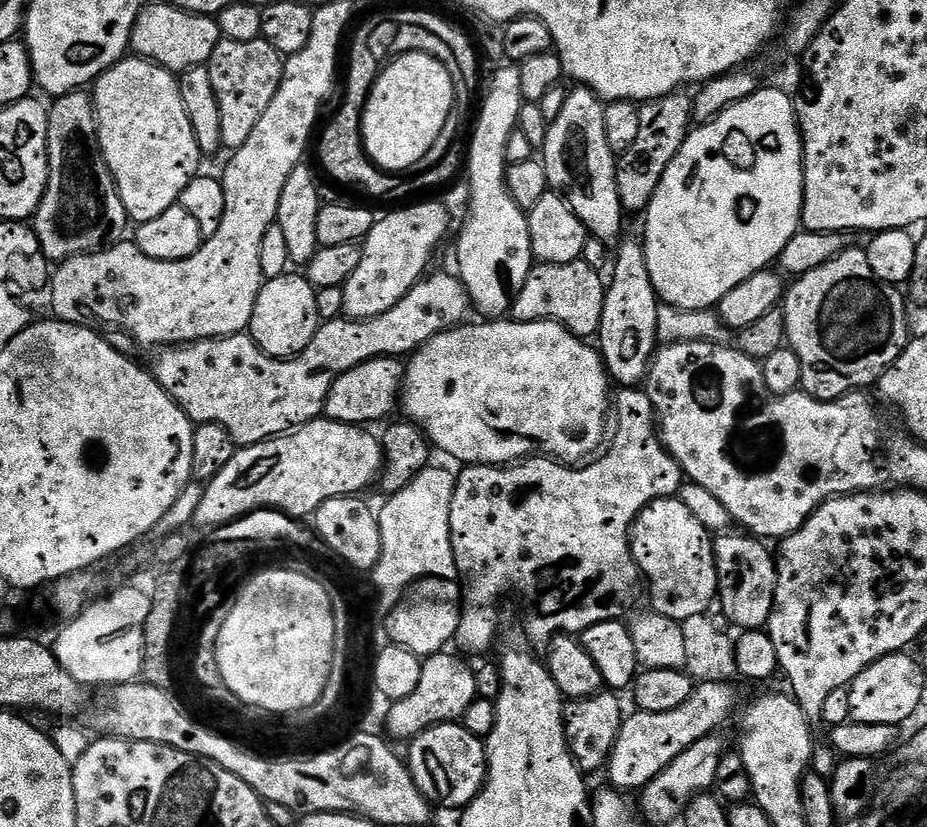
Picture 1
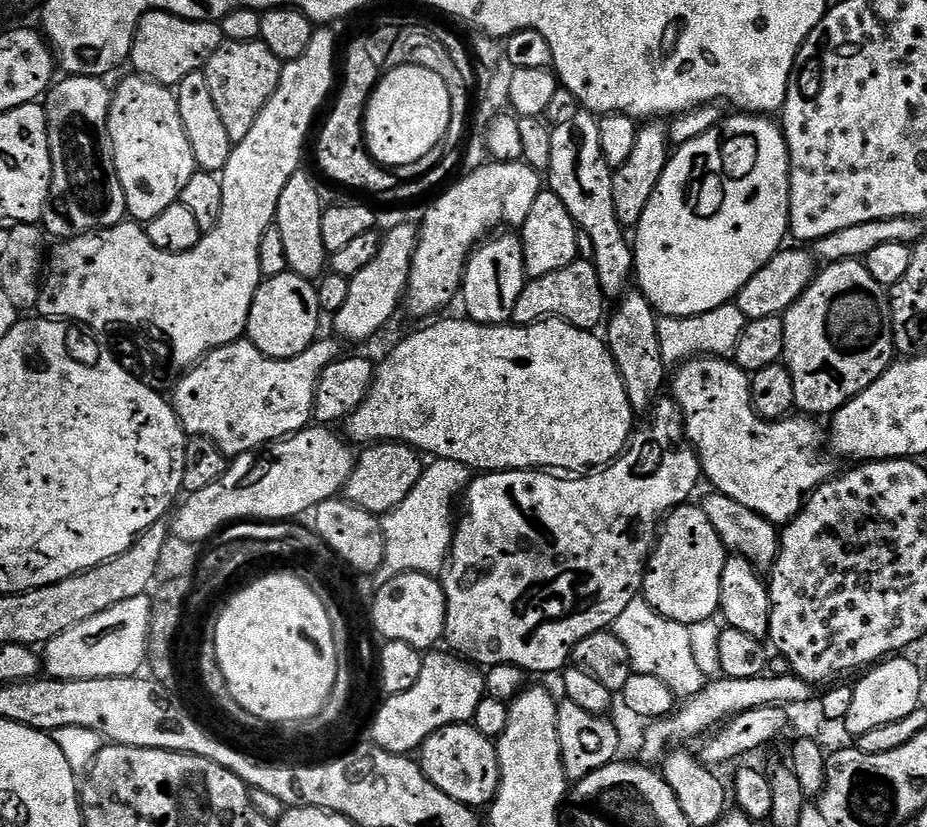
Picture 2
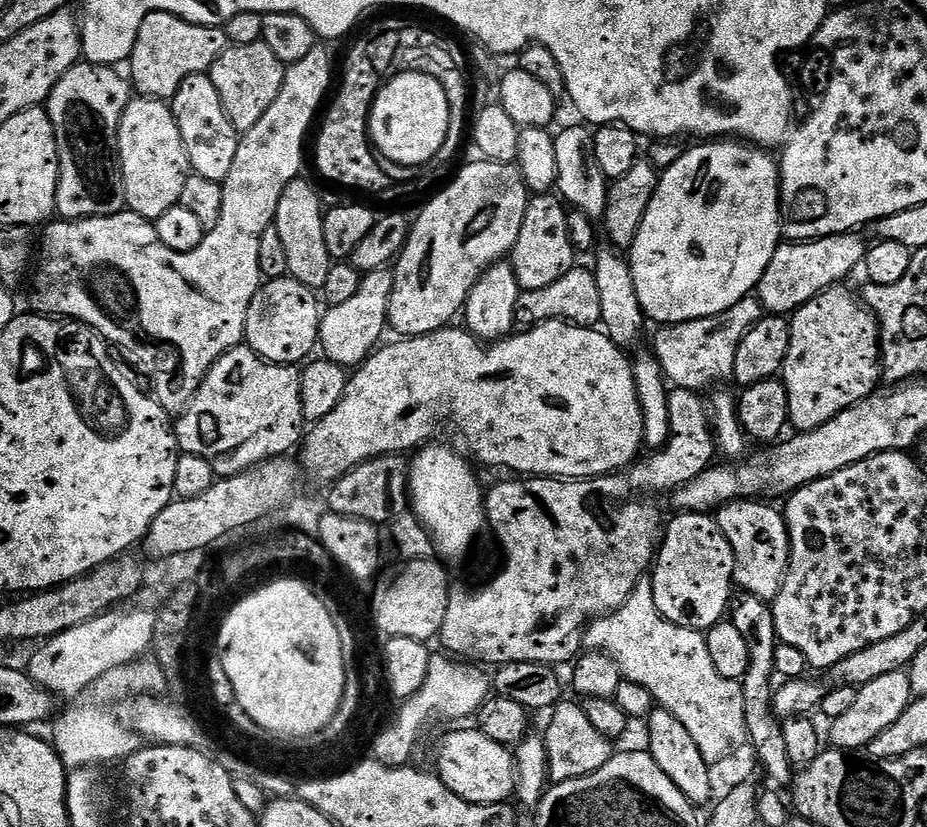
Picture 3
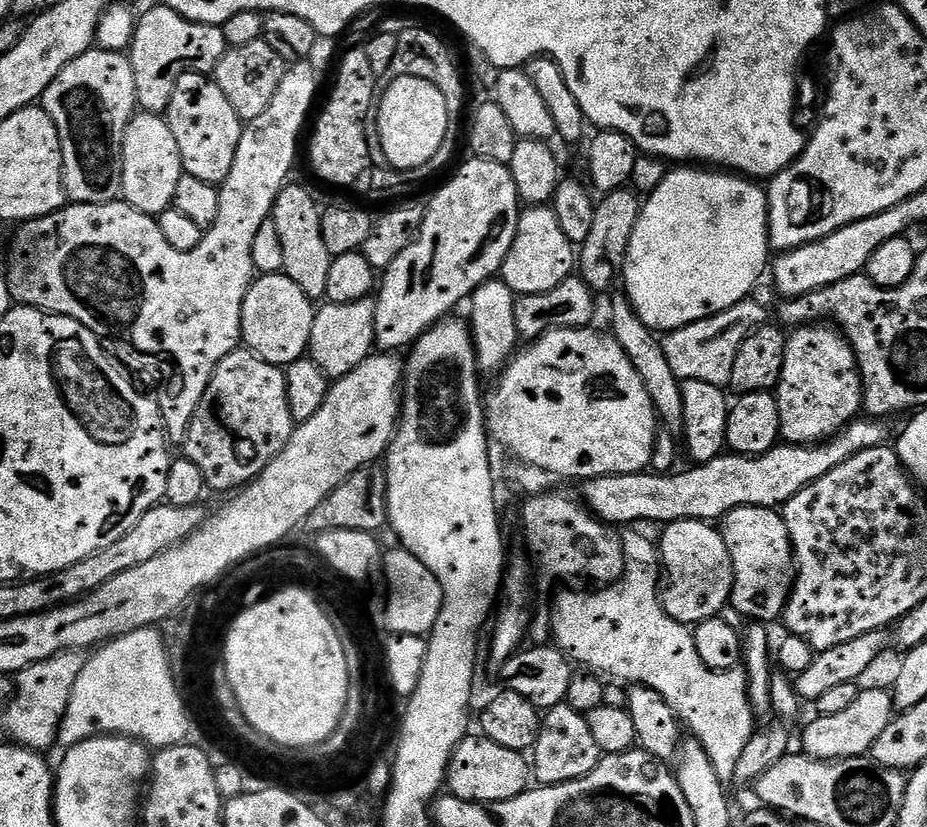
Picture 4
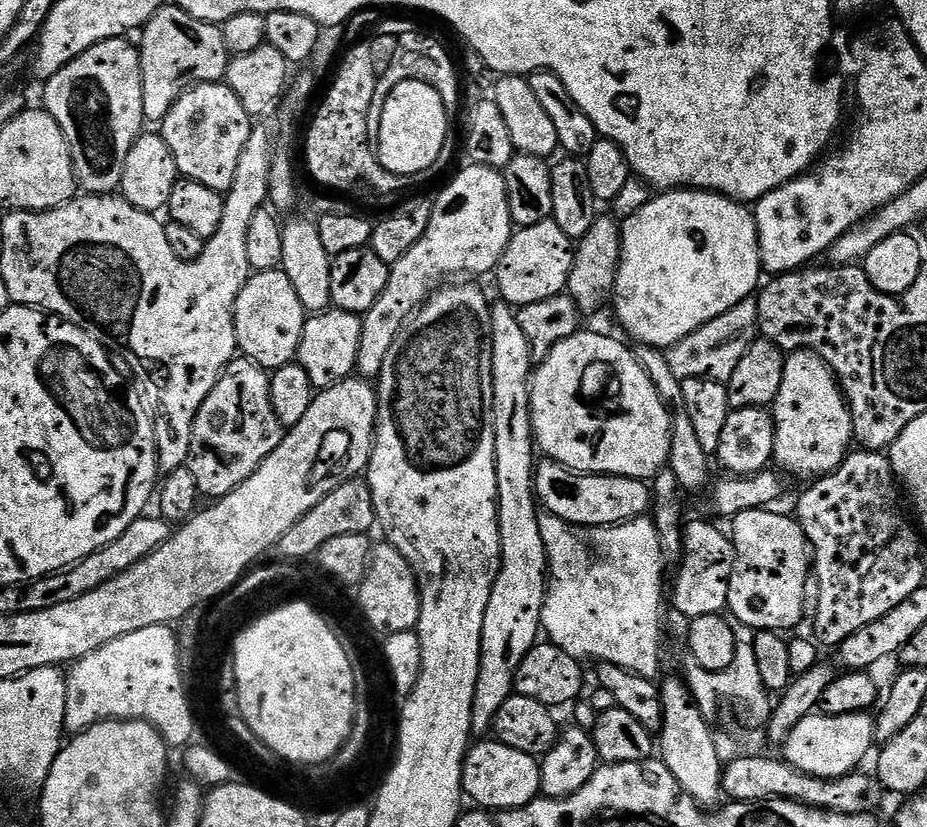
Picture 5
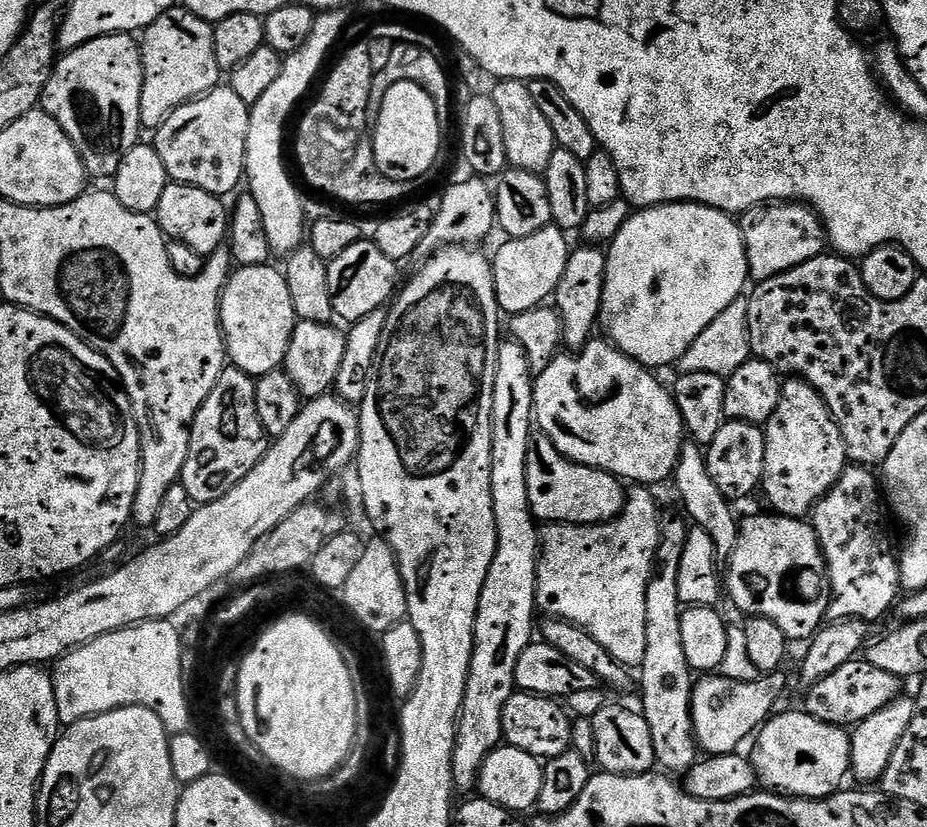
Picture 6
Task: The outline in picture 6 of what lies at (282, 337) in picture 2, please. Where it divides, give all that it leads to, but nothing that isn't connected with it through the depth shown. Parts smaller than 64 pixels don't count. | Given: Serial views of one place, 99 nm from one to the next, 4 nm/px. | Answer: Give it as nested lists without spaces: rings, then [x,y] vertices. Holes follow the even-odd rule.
[[[237,267],[229,276],[220,299],[220,329],[224,331],[224,347],[231,367],[240,368],[247,376],[259,378],[281,367],[296,329],[294,302],[290,302],[290,286],[279,267]]]

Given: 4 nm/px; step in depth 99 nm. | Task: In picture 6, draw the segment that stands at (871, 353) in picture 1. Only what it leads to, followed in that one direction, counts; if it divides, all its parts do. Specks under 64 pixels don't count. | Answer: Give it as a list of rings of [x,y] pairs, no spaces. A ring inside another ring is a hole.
[[[799,378],[783,381],[778,410],[774,410],[763,429],[766,462],[762,492],[772,503],[771,511],[782,516],[807,517],[849,467],[842,434],[818,390]]]

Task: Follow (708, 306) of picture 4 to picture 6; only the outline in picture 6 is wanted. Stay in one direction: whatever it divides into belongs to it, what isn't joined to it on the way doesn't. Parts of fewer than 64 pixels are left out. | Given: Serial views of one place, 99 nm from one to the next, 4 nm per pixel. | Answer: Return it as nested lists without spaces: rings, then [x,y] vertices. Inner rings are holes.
[[[687,202],[655,204],[653,208],[633,211],[632,217],[626,222],[626,226],[622,226],[622,230],[618,230],[618,234],[612,239],[612,243],[607,245],[606,255],[608,257],[606,282],[602,290],[599,327],[608,331],[606,333],[607,339],[615,344],[620,351],[625,352],[629,358],[637,360],[639,364],[644,365],[649,370],[657,370],[656,368],[664,368],[667,364],[675,365],[679,362],[682,354],[686,354],[686,350],[690,350],[694,338],[698,338],[698,334],[702,334],[702,330],[706,330],[706,326],[710,326],[710,322],[714,322],[714,318],[718,318],[718,314],[722,314],[722,310],[726,310],[726,306],[730,306],[730,302],[734,302],[734,298],[745,295],[750,284],[744,233],[740,231],[739,223],[729,213],[705,204]]]

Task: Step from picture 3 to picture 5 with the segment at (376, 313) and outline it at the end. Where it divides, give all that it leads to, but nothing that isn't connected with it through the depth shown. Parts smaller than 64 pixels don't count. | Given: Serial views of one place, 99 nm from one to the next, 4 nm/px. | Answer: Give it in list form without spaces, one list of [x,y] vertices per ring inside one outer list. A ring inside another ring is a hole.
[[[329,310],[309,315],[304,322],[296,360],[306,370],[313,388],[323,390],[349,379],[356,372],[358,342],[362,338],[362,319],[355,312]]]

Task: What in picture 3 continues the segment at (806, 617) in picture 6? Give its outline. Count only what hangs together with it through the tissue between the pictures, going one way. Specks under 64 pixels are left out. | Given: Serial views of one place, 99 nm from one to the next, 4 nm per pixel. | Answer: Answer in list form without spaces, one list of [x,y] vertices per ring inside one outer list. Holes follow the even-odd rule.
[[[756,498],[731,500],[715,513],[716,525],[722,530],[730,550],[734,554],[732,579],[741,593],[748,593],[758,599],[771,602],[776,599],[788,569],[788,553],[792,543],[788,540],[788,527],[781,509],[771,508]]]

